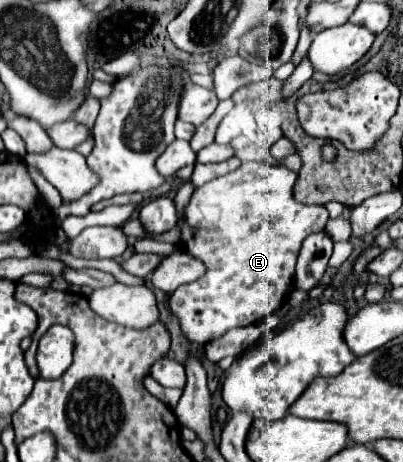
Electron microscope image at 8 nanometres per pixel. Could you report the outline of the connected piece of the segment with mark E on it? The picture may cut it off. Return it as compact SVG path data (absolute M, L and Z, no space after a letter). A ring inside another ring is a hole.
M246 162L234 172L220 176L202 188L196 188L190 204L186 208L184 220L180 220L182 228L182 240L180 248L196 256L206 264L206 274L198 282L184 284L176 288L170 294L170 308L180 320L180 328L186 334L190 342L206 344L208 340L214 340L222 336L230 328L248 326L256 320L262 320L270 316L278 306L286 302L288 286L294 282L294 266L296 256L300 252L300 246L306 236L320 232L326 226L328 212L326 208L306 206L296 202L294 198L294 184L298 180L298 174L284 168L284 166L270 166L266 162ZM252 284L270 284L274 290L270 290L270 296L266 298L266 308L256 306L256 290L248 290Z

